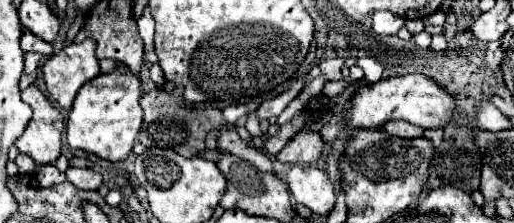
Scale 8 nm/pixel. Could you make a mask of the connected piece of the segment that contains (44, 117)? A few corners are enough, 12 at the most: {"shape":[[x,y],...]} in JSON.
{"shape":[[36,85],[22,91],[34,113],[20,153],[54,163],[62,147],[62,113]]}

